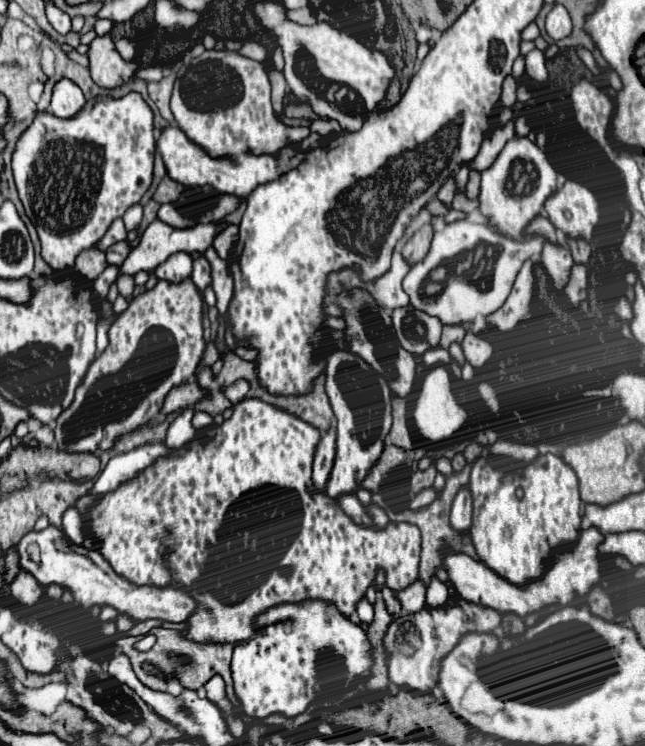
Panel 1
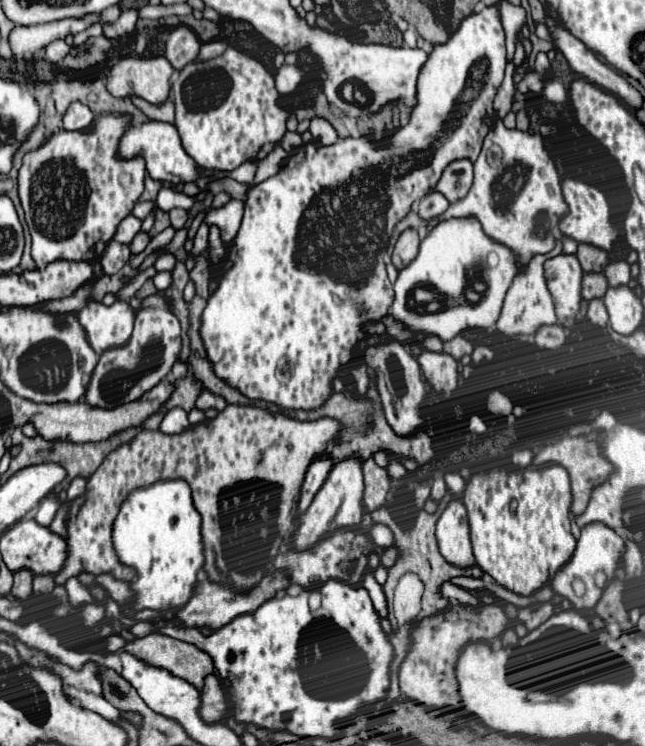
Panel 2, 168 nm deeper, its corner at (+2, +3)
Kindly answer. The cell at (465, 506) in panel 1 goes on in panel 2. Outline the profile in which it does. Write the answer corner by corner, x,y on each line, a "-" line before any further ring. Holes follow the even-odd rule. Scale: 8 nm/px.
451,500
449,506
443,510
437,522
437,544
443,558
459,568
469,568
475,564
471,540
469,540
469,524
467,524
467,510
461,500

